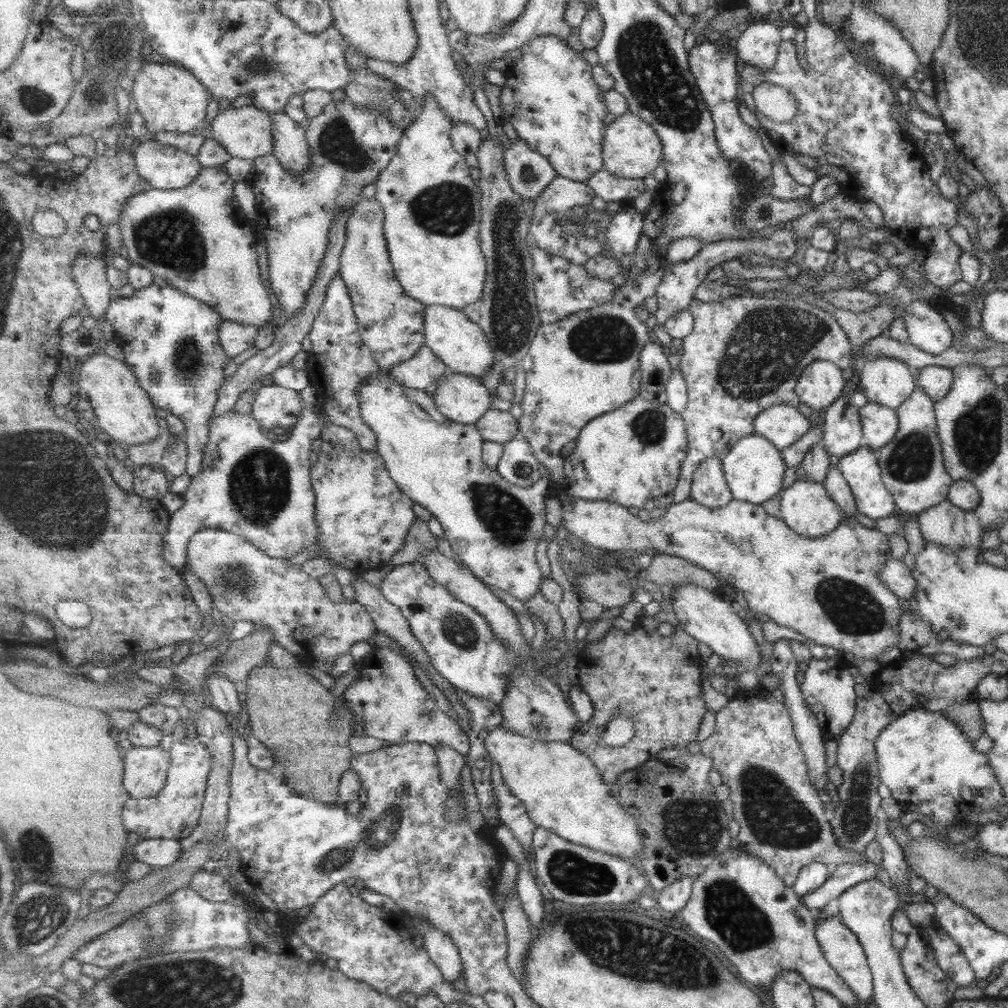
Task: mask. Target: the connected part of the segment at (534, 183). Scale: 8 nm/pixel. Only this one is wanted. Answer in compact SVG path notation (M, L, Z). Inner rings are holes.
M517 139L505 152L505 170L515 193L536 202L557 179L558 172L549 158L531 149L525 140Z

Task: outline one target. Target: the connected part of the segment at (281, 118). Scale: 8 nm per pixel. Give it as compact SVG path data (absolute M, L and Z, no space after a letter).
M271 112L273 120L273 155L291 174L303 174L312 164L307 130L288 113Z

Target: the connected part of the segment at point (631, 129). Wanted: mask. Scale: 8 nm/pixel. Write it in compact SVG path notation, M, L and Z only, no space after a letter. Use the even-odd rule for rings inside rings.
M629 112L611 122L609 131L605 134L603 157L605 169L611 174L619 175L619 178L643 179L663 164L664 145L661 144L656 129L648 121Z

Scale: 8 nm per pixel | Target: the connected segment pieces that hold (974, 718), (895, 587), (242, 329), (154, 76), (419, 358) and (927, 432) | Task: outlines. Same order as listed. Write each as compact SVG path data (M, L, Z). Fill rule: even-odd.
M977 702L955 703L942 708L939 713L948 716L949 720L952 720L959 731L965 735L965 739L969 740L971 747L974 747L975 741L983 734L982 720L979 716Z
M891 557L886 560L878 572L878 579L901 601L913 596L916 580L900 559Z
M225 320L220 326L220 341L224 345L225 352L231 358L235 358L255 346L257 332L259 332L258 326Z
M149 62L135 66L134 70L132 105L147 121L147 129L151 135L164 131L194 133L197 128L203 127L211 94L188 68Z
M425 344L420 351L391 370L392 377L407 388L425 390L446 377L447 365Z
M915 385L909 397L894 410L898 427L894 438L876 452L883 486L887 489L897 512L916 515L946 499L952 478L943 468L940 444L936 435L934 402Z

